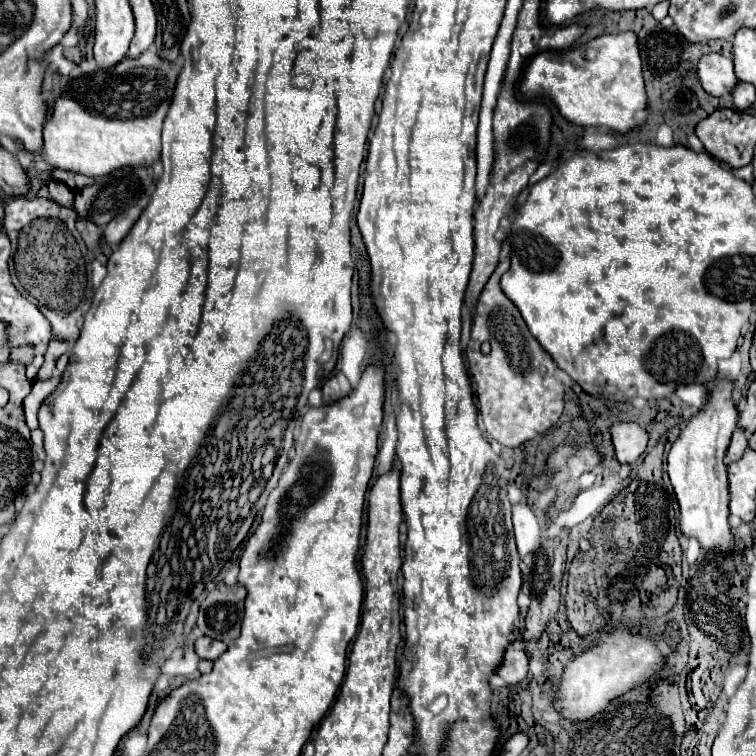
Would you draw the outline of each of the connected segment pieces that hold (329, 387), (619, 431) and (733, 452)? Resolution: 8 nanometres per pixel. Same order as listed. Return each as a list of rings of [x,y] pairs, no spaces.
[[[344,372],[332,374],[332,376],[324,382],[324,386],[322,386],[322,398],[324,398],[324,404],[332,404],[334,400],[346,396],[350,390],[352,390],[352,386],[350,386],[348,378],[344,376]]]
[[[620,422],[612,426],[612,442],[622,464],[634,464],[646,452],[648,440],[648,432],[636,422]]]
[[[736,428],[736,430],[734,430],[734,436],[732,436],[732,442],[730,442],[730,448],[728,448],[726,460],[728,460],[728,462],[740,460],[740,456],[744,454],[746,448],[748,448],[748,434],[746,434],[744,428]]]

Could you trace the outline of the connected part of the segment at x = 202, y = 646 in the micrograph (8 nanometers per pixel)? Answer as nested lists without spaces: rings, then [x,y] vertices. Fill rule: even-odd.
[[[200,636],[196,640],[196,654],[200,658],[206,658],[206,660],[216,660],[228,646],[220,640],[212,640],[212,638],[206,638],[206,636]]]

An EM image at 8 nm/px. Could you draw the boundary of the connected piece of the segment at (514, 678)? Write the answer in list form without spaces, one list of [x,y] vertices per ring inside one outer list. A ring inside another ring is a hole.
[[[508,648],[502,668],[498,668],[496,672],[498,676],[502,676],[506,680],[506,684],[518,684],[528,676],[528,656],[522,650],[516,648]]]

